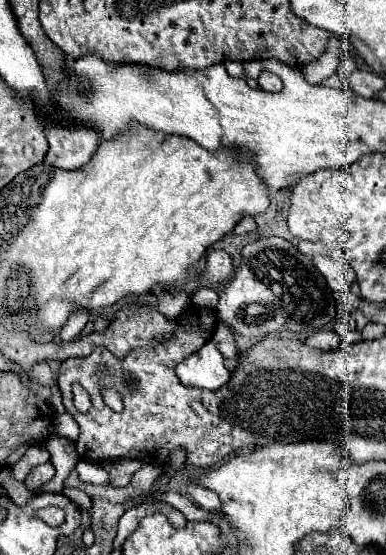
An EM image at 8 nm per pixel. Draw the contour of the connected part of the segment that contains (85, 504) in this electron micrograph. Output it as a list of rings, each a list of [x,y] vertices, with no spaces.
[[[64,488],[62,494],[68,496],[78,508],[82,508],[82,510],[90,510],[90,498],[88,498],[86,494],[82,494],[82,490],[76,490],[76,488]]]

